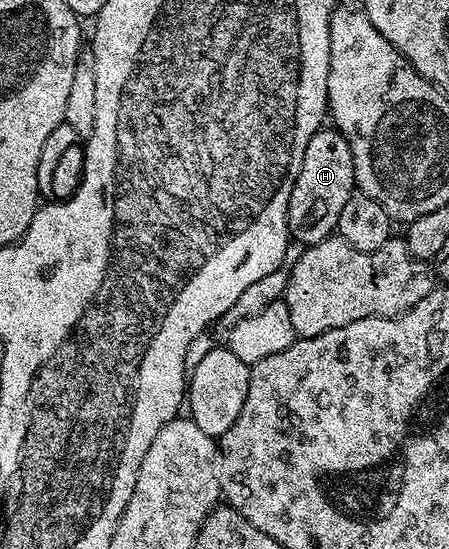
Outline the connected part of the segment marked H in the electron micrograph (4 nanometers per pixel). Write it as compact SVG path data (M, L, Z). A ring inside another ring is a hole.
M330 126L323 127L308 142L308 150L304 150L304 162L300 162L300 174L296 174L296 182L288 198L291 237L302 246L327 240L337 229L344 202L348 202L355 192L352 150L341 132Z

